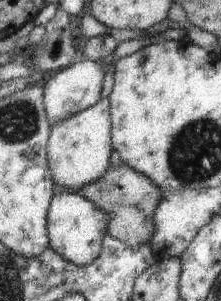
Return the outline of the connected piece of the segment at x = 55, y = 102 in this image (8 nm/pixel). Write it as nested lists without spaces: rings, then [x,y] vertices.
[[[80,58],[73,65],[60,69],[58,74],[50,78],[43,87],[45,111],[50,126],[94,106],[101,99],[103,80],[104,73],[97,61]]]

